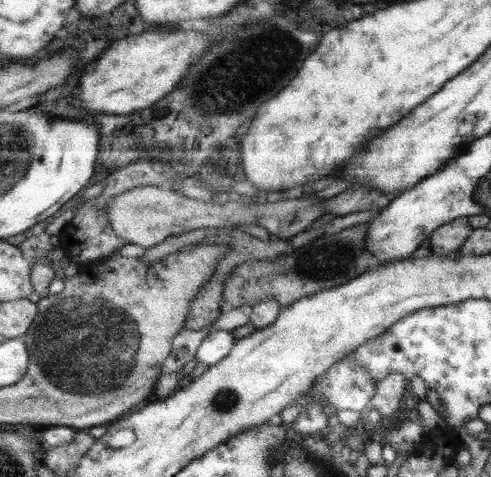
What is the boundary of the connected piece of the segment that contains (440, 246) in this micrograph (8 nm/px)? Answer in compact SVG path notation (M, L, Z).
M469 217L454 219L439 226L430 236L433 256L446 258L458 253L473 229Z

